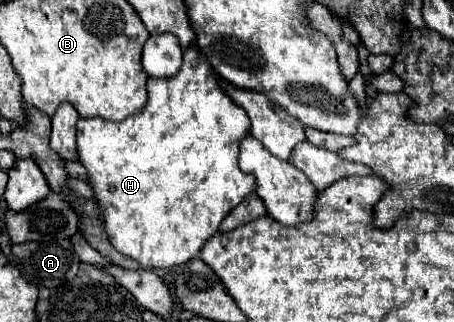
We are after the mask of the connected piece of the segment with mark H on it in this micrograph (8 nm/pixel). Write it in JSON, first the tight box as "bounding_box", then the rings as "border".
{"bounding_box":[76,49,256,269],"border":[[[186,49],[184,53],[184,63],[180,67],[180,71],[174,75],[174,77],[168,77],[168,79],[148,79],[146,83],[146,91],[148,91],[148,101],[144,105],[144,109],[136,115],[130,115],[126,117],[124,121],[120,123],[112,123],[112,121],[104,121],[104,119],[80,119],[76,129],[78,129],[78,157],[80,157],[80,163],[86,167],[88,171],[88,185],[94,189],[94,195],[96,195],[96,203],[98,203],[98,209],[100,213],[104,215],[104,231],[108,235],[108,241],[110,245],[120,251],[122,255],[134,259],[136,263],[140,263],[144,269],[170,269],[174,265],[182,265],[190,259],[194,259],[200,251],[200,245],[206,243],[208,237],[212,237],[222,219],[246,197],[246,193],[254,191],[256,187],[256,179],[252,175],[246,175],[240,171],[238,167],[238,145],[240,145],[240,139],[248,135],[248,129],[250,129],[250,121],[248,121],[248,115],[246,111],[242,111],[240,105],[236,105],[222,89],[220,85],[216,83],[216,75],[212,71],[212,67],[208,65],[208,61],[204,57],[198,55],[196,49]]]}

